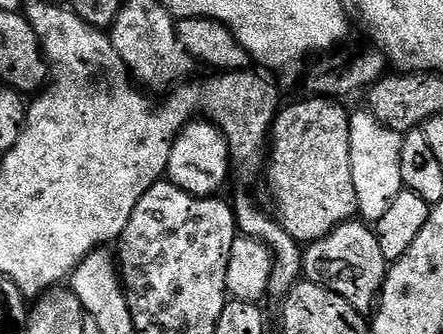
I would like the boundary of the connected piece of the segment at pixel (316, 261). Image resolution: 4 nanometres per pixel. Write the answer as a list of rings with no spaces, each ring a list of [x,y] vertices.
[[[353,219],[334,227],[322,239],[307,242],[302,253],[302,277],[342,295],[350,307],[368,315],[377,304],[389,264],[382,255],[382,247],[378,247],[375,232],[363,220]]]

